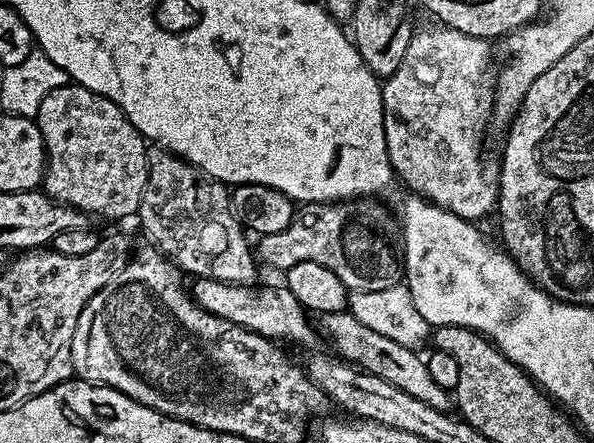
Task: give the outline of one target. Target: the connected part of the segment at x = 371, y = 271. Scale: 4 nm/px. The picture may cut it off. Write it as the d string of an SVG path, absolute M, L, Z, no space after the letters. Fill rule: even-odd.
M358 198L298 207L287 230L267 234L256 241L256 259L278 270L299 266L299 262L319 262L319 266L327 266L331 274L336 274L350 293L381 291L400 285L403 256L395 239L395 220L381 203L377 198Z

